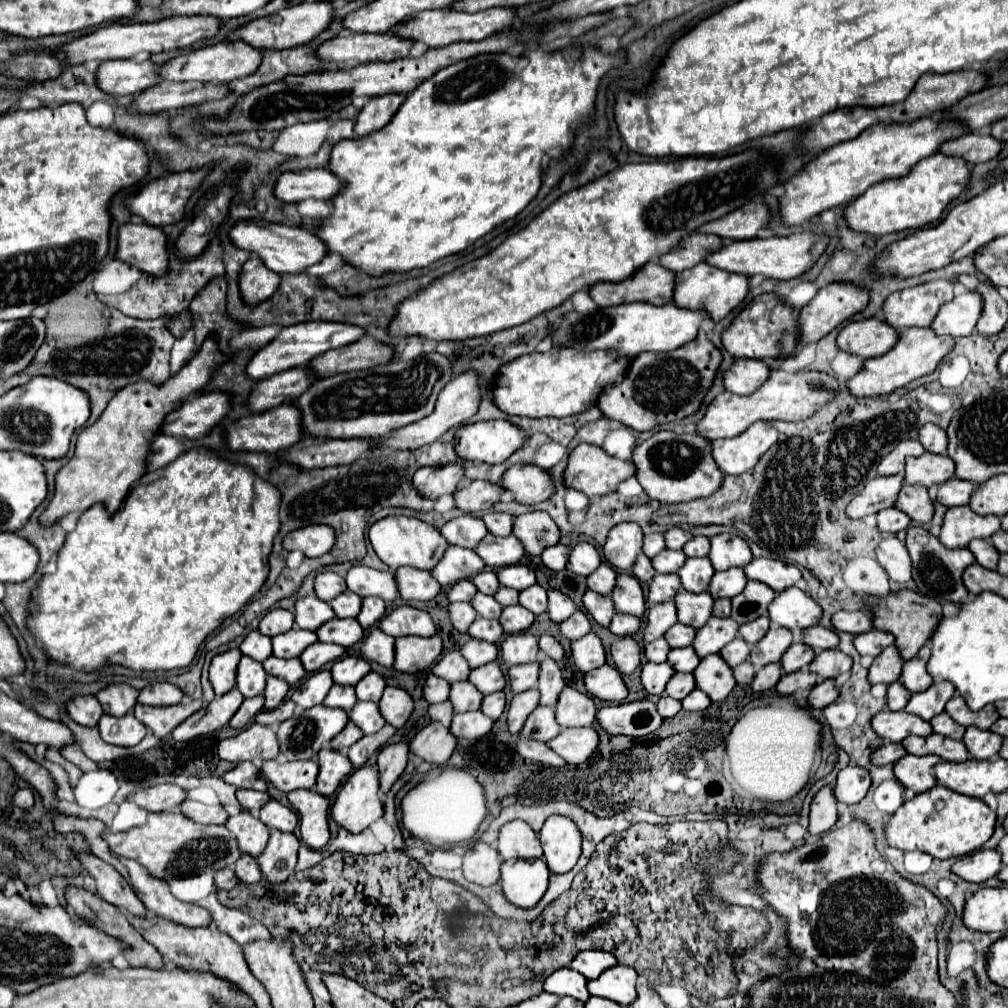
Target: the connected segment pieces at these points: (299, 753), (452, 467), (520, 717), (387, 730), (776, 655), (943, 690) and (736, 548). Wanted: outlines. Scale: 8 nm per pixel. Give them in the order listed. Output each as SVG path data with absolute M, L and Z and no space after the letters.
M315 706L315 708L309 708L309 710L297 710L277 730L281 756L289 762L293 762L293 760L313 760L317 756L317 752L323 748L323 744L329 744L331 738L335 738L347 726L347 722L349 722L349 714L345 710L337 710L337 708Z
M445 464L445 466L429 466L419 468L413 474L413 488L419 496L437 500L443 494L453 494L453 490L463 480L463 468L459 464Z
M535 688L513 696L507 712L507 726L511 734L519 734L521 726L525 724L525 718L537 708L537 702L539 702L539 694Z
M385 724L377 734L363 736L357 744L353 744L353 746L349 748L349 752L347 752L353 768L361 768L363 764L367 764L367 762L371 760L371 756L373 756L377 750L381 750L393 734L395 734L395 728L389 726L389 724Z
M771 626L769 632L751 648L749 654L749 662L759 670L771 662L779 662L781 654L793 644L793 636L791 632L779 628L779 626Z
M933 682L925 692L917 692L911 696L905 712L917 714L923 720L931 720L933 716L941 714L947 700L955 694L951 682Z
M717 534L711 538L711 550L707 556L713 564L713 568L729 570L729 568L743 568L753 558L747 542L737 534Z

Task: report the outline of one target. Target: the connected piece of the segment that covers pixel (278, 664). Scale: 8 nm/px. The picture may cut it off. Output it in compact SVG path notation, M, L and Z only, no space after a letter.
M271 656L271 658L267 658L267 660L263 662L263 668L265 668L267 674L277 676L277 678L289 682L289 686L295 686L295 684L301 682L301 680L305 678L305 674L307 674L305 668L301 666L299 658L293 658L293 660L281 660L281 658Z

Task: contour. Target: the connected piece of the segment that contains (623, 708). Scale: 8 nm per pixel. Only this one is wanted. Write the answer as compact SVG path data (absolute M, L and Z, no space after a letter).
M637 700L597 710L597 722L611 736L647 736L661 726L663 718L651 700Z

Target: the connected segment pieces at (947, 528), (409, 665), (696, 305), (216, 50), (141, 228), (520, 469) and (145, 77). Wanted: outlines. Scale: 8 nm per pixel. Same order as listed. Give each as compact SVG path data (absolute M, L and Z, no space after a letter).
M967 506L949 508L945 512L939 542L947 548L965 548L973 538L987 540L1001 528L999 524L997 516L979 516L967 510Z
M439 636L397 638L393 670L405 672L405 674L417 674L417 672L429 668L439 658L441 650L443 650L443 644L441 644Z
M701 262L699 266L695 266L691 270L683 270L675 276L675 290L673 290L671 302L675 306L687 308L687 310L707 310L711 320L719 322L733 308L737 308L743 302L743 298L747 294L747 280L749 280L747 276L725 272L721 268L713 268L705 262Z
M221 42L215 46L203 46L203 48L197 48L187 54L181 54L177 58L167 60L159 70L159 78L173 80L173 82L197 80L203 84L205 82L231 82L235 78L245 78L247 74L253 74L261 64L261 56L263 56L261 50L257 50L245 42Z
M123 224L117 230L115 258L151 276L167 272L167 236L145 224Z
M533 464L511 466L503 474L501 486L505 492L511 492L513 500L519 504L539 504L553 494L551 476Z
M105 60L95 72L97 88L113 96L135 96L153 82L157 82L157 70L149 60Z

